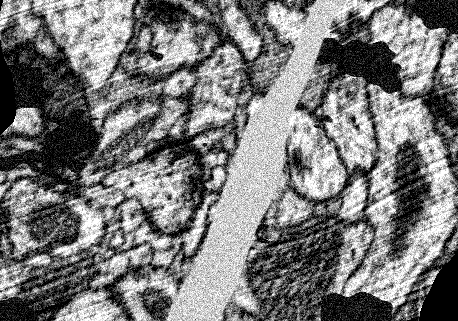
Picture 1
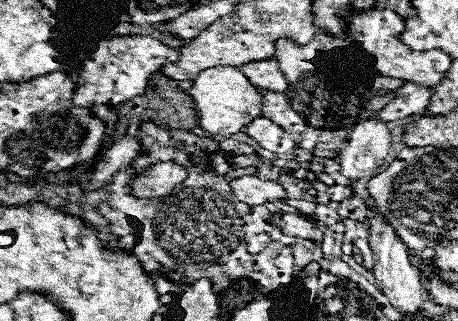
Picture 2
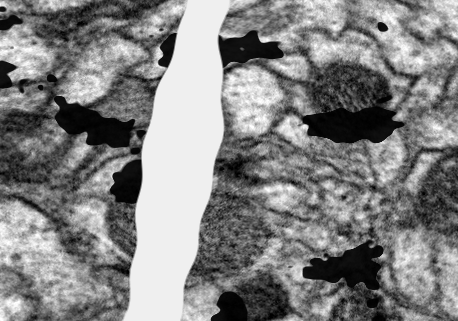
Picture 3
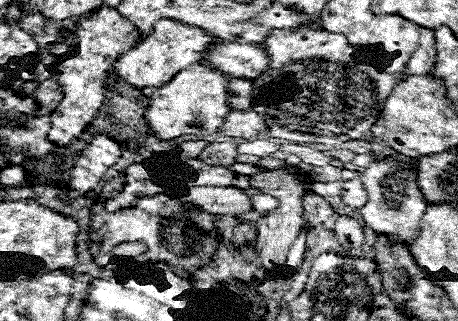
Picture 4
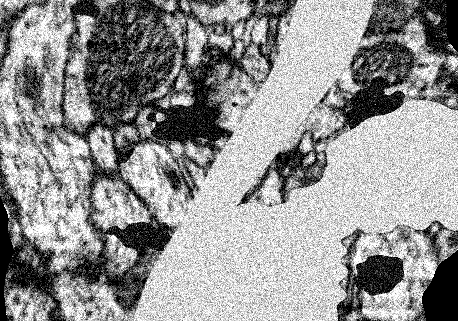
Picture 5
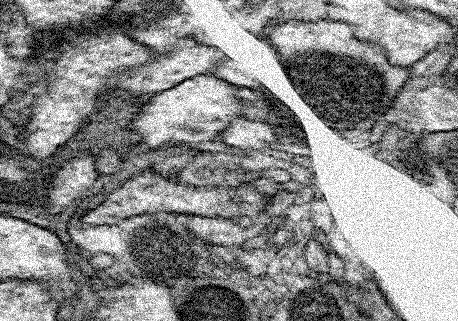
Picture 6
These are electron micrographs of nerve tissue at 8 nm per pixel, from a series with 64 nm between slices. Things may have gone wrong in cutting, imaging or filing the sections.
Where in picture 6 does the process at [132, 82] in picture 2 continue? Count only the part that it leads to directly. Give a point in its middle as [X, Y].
[85, 69]

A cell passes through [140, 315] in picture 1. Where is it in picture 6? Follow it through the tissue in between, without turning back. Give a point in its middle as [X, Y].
[427, 180]

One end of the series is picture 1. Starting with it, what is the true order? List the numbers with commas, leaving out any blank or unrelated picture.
1, 5, 4, 6, 3, 2

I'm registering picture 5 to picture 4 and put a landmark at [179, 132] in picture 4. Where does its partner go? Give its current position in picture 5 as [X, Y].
[187, 190]

